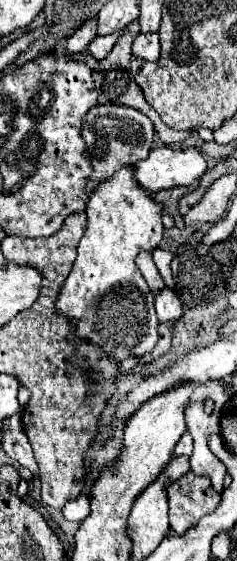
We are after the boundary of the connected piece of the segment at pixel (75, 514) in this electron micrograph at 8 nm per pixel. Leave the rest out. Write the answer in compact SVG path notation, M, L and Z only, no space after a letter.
M81 493L81 497L77 497L75 501L67 503L63 507L63 515L69 519L69 521L81 521L85 515L89 515L89 497L85 493Z

